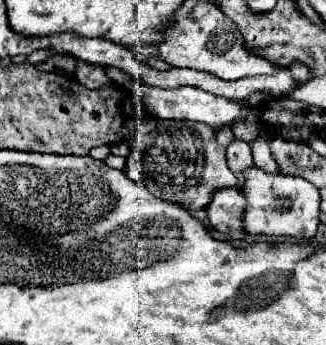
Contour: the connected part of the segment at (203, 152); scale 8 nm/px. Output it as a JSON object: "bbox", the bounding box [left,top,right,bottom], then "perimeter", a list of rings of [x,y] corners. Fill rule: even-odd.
{"bbox":[127,121,237,211],"perimeter":[[[159,121],[149,135],[137,135],[131,147],[127,175],[151,195],[167,203],[177,203],[187,211],[205,209],[215,191],[237,185],[237,177],[225,161],[225,147],[217,143],[211,127],[183,121]]]}

